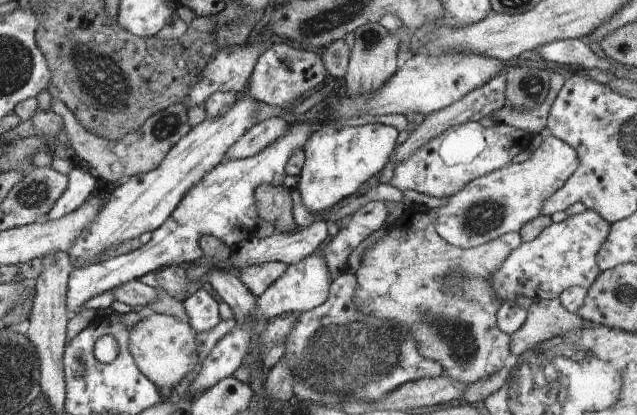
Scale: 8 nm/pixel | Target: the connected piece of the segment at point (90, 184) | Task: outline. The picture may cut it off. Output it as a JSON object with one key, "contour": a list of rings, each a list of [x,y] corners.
{"contour":[[[74,167],[68,176],[70,177],[70,186],[52,207],[50,214],[46,215],[47,220],[56,220],[70,215],[71,212],[87,202],[90,194],[96,188],[96,178],[90,172],[82,170],[81,167]]]}

